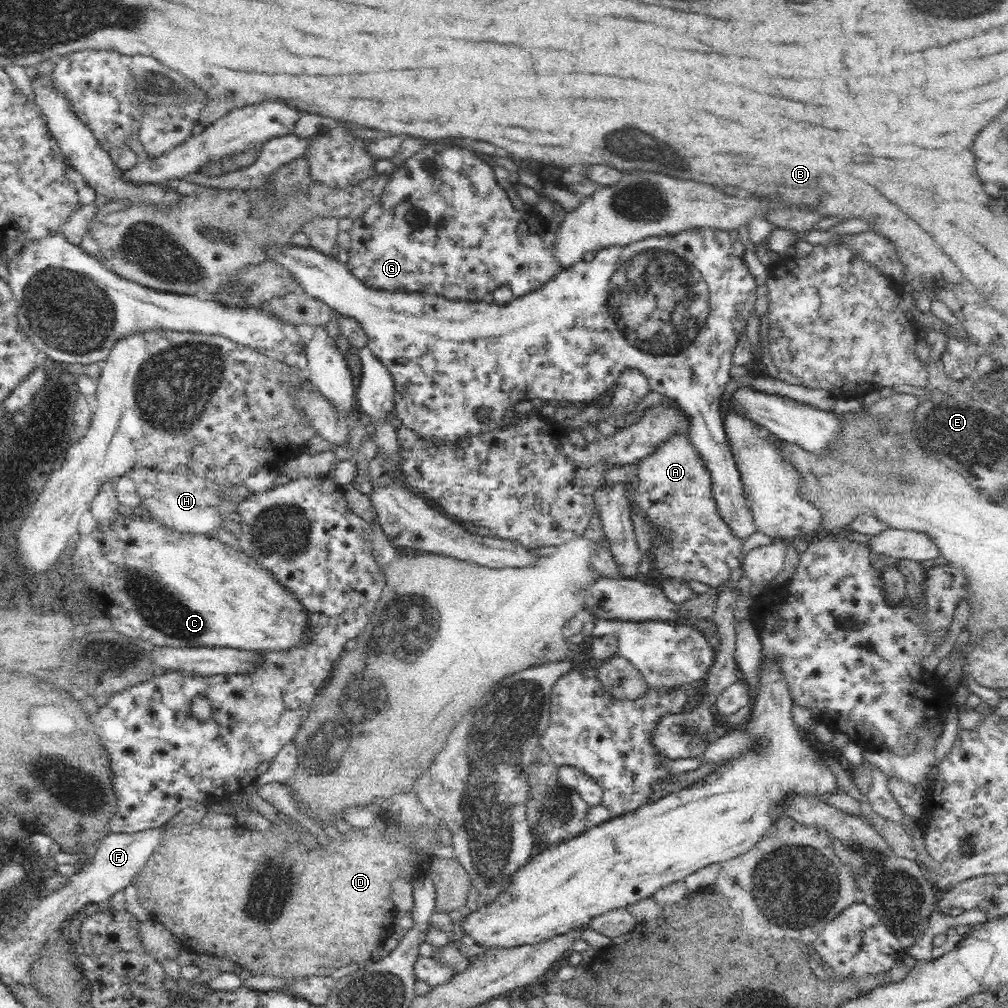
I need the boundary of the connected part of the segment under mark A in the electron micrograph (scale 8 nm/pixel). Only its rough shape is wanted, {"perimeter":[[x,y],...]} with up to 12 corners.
{"perimeter":[[688,436],[639,463],[635,500],[671,530],[664,577],[718,587],[742,542]]}

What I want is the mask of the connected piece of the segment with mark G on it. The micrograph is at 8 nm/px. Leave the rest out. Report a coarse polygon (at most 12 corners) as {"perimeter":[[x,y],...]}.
{"perimeter":[[424,143],[349,229],[372,291],[518,299],[563,269],[476,152]]}

